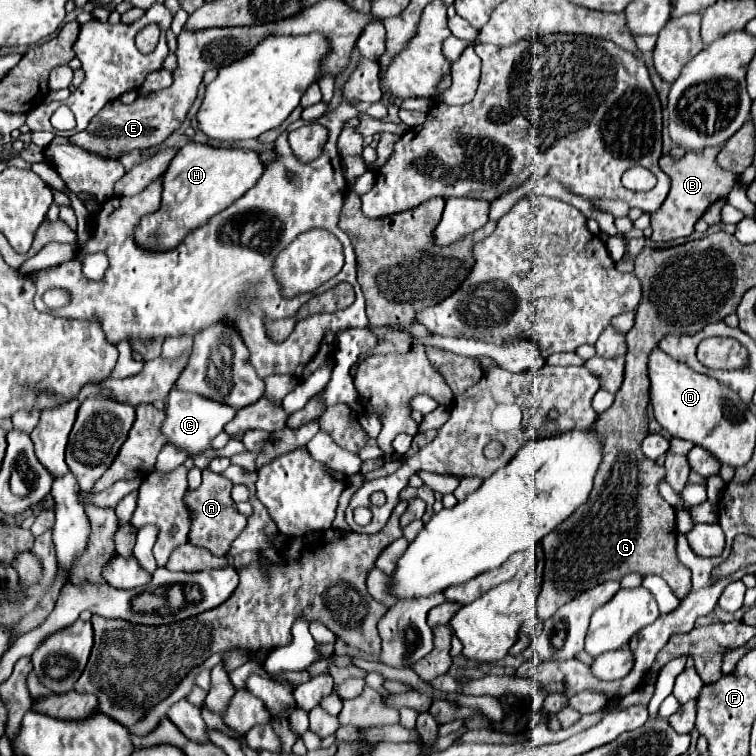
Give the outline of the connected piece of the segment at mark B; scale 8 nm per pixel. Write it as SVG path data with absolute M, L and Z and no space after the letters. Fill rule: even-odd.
M706 147L704 151L688 151L684 157L674 159L670 155L662 155L660 167L666 171L666 175L672 179L672 189L662 203L662 207L654 213L650 213L650 225L652 225L652 243L660 245L664 241L672 241L678 237L688 237L694 233L696 221L704 215L704 211L718 199L728 197L728 193L738 183L738 175L722 169L716 163L716 155L720 147Z

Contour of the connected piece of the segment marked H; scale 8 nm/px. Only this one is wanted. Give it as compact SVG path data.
M190 141L178 151L164 173L164 193L160 211L146 215L136 227L136 243L150 251L170 251L182 243L184 235L208 223L210 217L230 207L262 177L264 165L256 151L236 147L212 147Z

